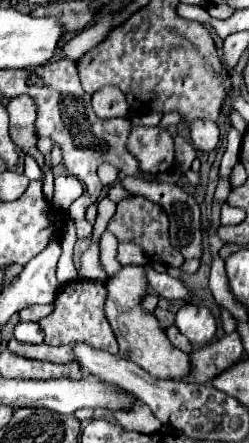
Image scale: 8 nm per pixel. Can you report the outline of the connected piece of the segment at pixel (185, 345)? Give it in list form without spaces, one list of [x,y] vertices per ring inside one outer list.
[[[170,325],[170,327],[166,327],[164,329],[164,333],[166,333],[166,337],[170,339],[170,343],[172,345],[176,345],[178,349],[182,349],[182,351],[186,351],[186,353],[190,353],[192,351],[192,345],[190,345],[190,341],[176,329],[176,325]]]

